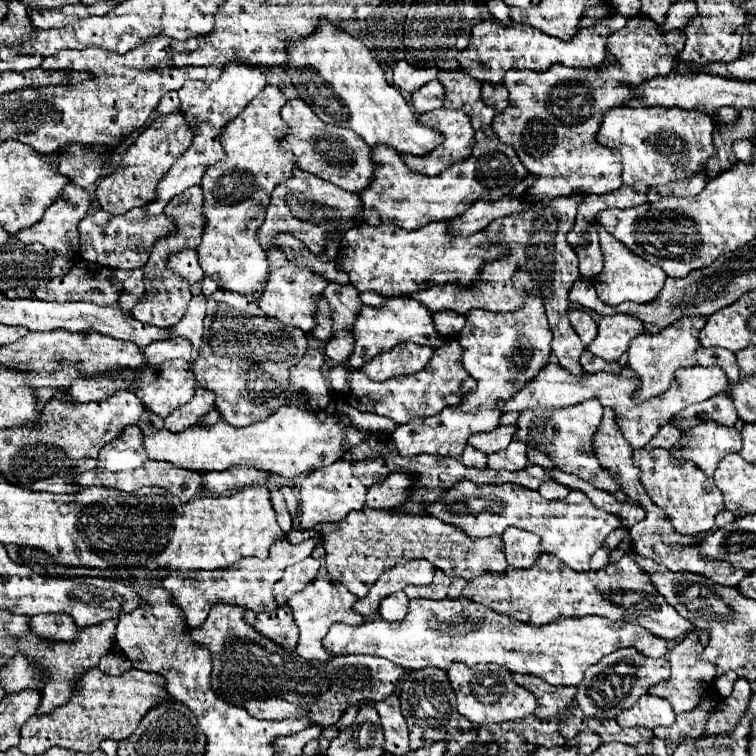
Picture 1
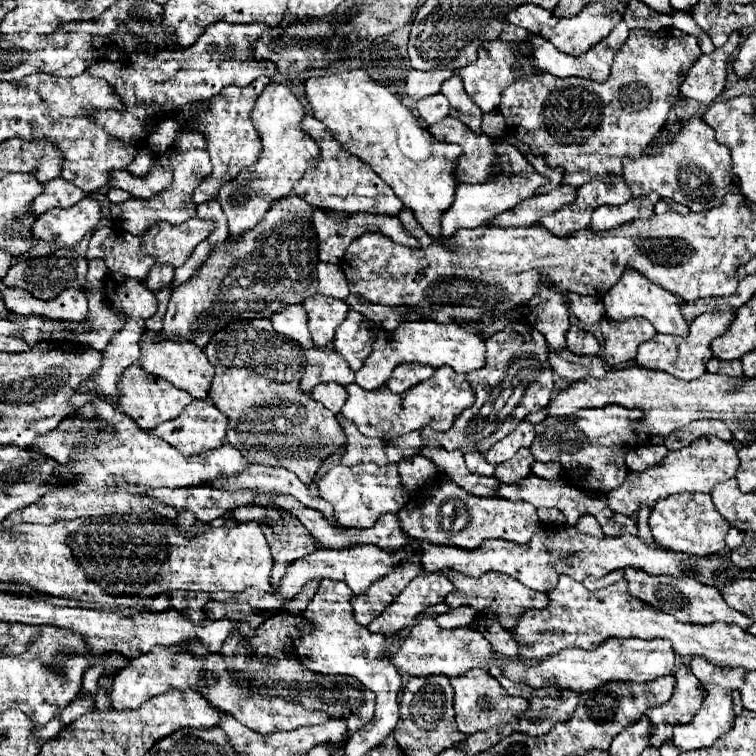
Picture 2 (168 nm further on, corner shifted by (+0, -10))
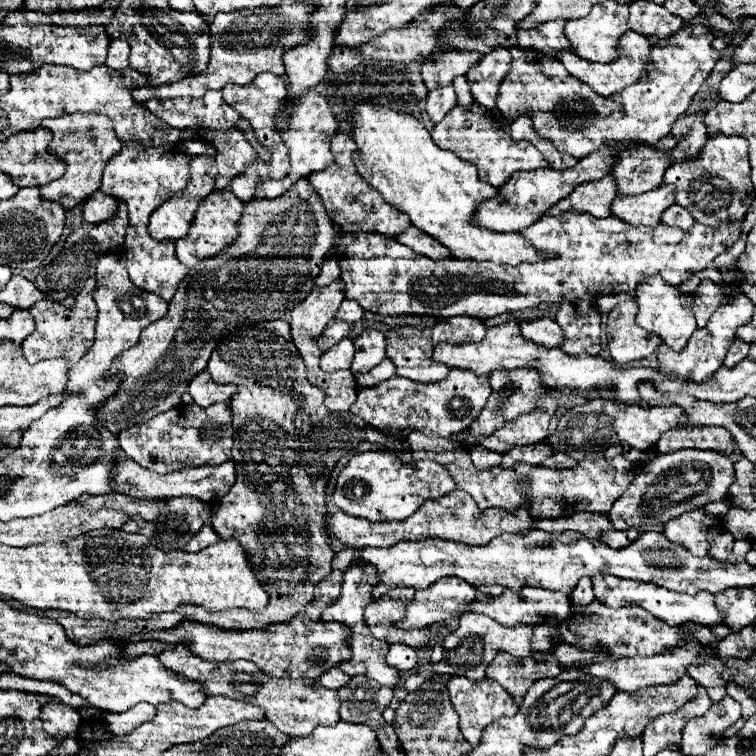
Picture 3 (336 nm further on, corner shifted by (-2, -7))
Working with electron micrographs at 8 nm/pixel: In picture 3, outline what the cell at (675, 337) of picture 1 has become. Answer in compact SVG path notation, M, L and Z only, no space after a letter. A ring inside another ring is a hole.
M720 265L716 267L720 273L722 273L722 289L724 289L724 295L730 295L730 299L726 303L722 303L714 315L710 317L708 325L704 329L698 329L692 333L688 345L684 347L684 351L676 353L672 351L668 345L660 345L656 355L658 355L658 367L664 371L664 373L676 373L676 375L682 375L682 377L690 377L694 381L704 381L706 377L710 377L710 373L714 373L716 369L722 367L722 361L734 341L734 333L740 325L746 325L750 321L750 317L754 315L754 305L752 301L742 293L740 285L742 285L742 279L744 279L744 273L736 267L736 265Z

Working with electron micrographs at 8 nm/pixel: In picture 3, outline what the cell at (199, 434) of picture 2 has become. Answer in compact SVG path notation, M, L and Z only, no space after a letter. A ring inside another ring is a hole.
M216 403L208 409L198 405L174 407L166 413L152 417L144 425L124 429L120 437L120 449L126 451L140 467L154 473L172 473L186 467L222 465L232 459L232 413L228 405Z

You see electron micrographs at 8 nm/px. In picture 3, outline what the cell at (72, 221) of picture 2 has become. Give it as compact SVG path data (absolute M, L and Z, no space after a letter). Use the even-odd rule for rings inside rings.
M96 191L92 197L88 197L88 201L82 207L84 221L88 221L92 225L104 223L104 221L116 217L116 213L118 213L118 199L108 193L102 193L102 191Z

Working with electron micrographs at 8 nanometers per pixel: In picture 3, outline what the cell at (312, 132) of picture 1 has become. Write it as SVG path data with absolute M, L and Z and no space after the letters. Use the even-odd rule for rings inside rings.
M326 169L312 173L308 177L310 185L318 191L326 213L342 223L342 233L362 233L362 231L374 231L388 239L396 239L400 233L404 233L410 227L410 221L406 213L400 213L388 205L376 189L372 189L364 177L354 173L352 169Z

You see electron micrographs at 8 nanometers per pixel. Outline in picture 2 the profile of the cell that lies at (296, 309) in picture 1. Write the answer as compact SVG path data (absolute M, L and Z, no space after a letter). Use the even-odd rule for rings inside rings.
M318 296L302 302L302 308L308 314L308 328L312 334L312 342L316 348L326 348L332 338L336 326L346 318L348 306L344 300L330 300L330 296Z

